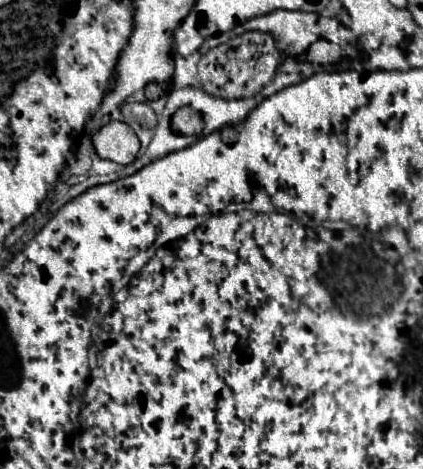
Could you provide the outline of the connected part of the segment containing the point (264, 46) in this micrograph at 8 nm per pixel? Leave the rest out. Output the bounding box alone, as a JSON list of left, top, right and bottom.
[197,32,281,98]

